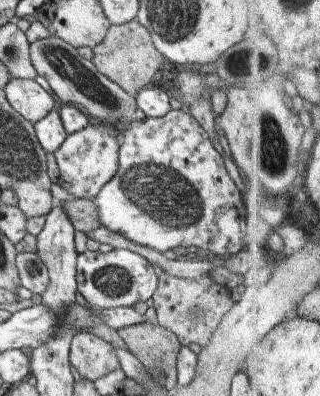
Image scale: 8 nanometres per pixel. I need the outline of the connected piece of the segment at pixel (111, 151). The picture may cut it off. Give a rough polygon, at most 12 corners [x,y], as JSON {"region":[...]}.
{"region":[[90,122],[54,156],[76,199],[116,174],[122,132]]}

